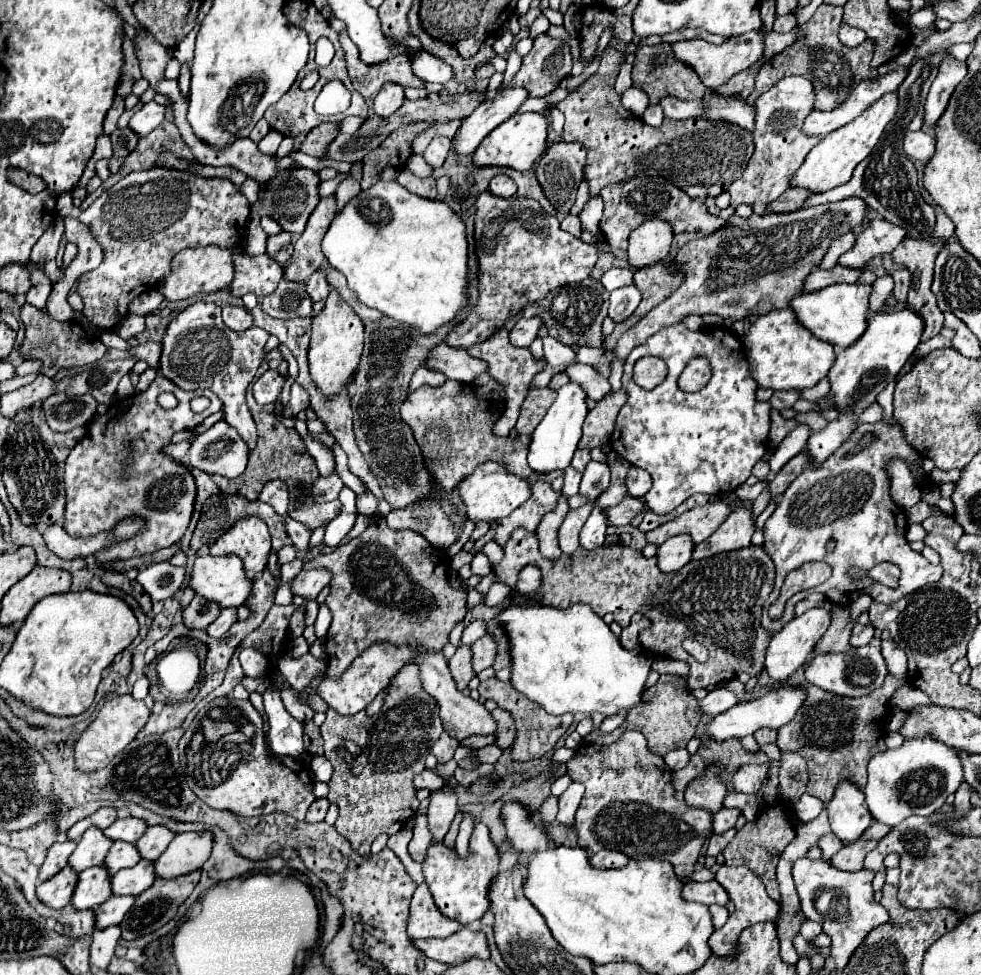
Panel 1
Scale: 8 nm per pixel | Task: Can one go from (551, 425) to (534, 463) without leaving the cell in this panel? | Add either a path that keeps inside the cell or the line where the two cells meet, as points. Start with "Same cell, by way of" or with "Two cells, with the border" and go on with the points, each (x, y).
Same cell, by way of (548, 444)

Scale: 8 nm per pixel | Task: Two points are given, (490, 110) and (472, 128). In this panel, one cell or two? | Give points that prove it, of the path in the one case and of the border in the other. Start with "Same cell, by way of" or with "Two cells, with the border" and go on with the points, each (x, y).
Same cell, by way of (480, 120)

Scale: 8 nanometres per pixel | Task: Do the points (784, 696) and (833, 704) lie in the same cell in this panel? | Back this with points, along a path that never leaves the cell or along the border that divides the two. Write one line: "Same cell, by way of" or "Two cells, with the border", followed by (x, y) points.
Two cells, with the border (778, 730), (795, 717), (800, 706), (804, 703), (804, 698), (806, 698), (803, 688), (782, 686), (781, 684)

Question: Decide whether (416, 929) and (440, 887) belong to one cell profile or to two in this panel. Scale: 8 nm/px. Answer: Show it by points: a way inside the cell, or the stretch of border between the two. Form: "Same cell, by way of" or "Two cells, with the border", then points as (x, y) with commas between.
Two cells, with the border (424, 882), (427, 882), (427, 885), (431, 890), (435, 905), (437, 905), (439, 911), (445, 917), (449, 917), (449, 919), (458, 921), (462, 926)

